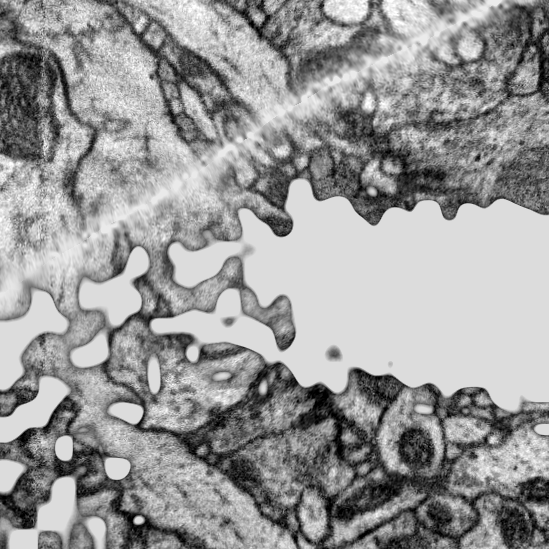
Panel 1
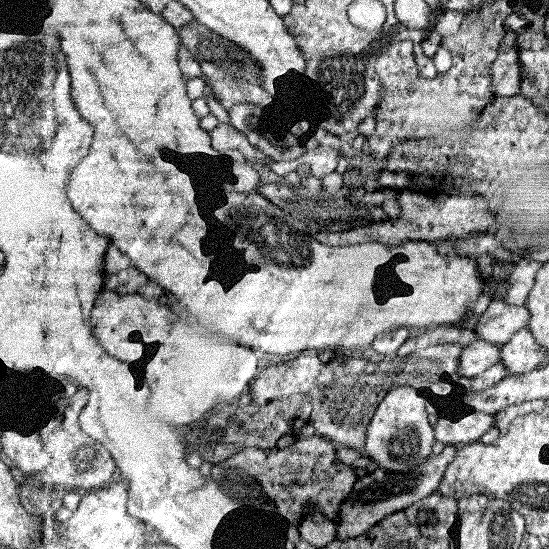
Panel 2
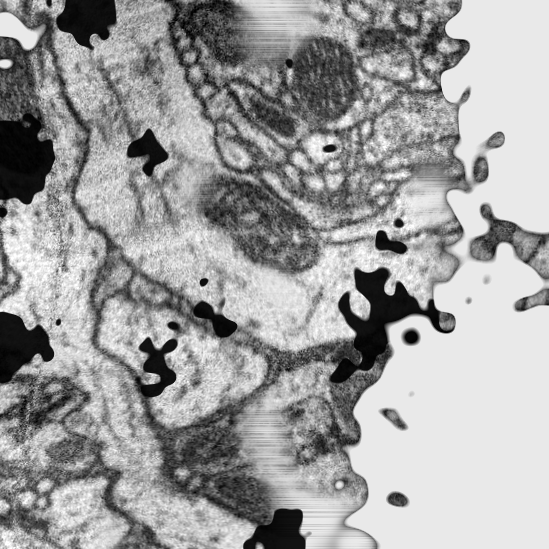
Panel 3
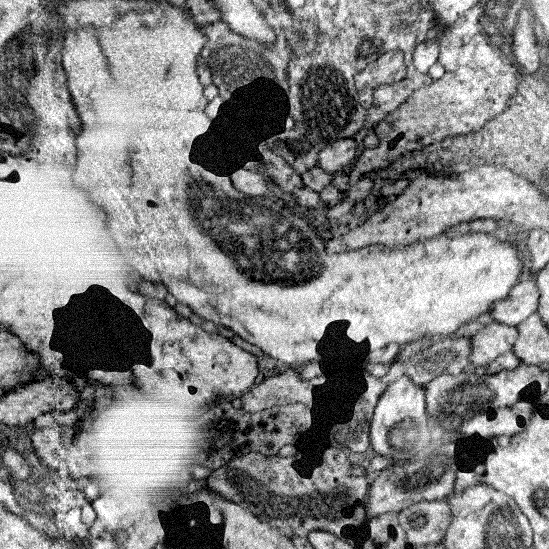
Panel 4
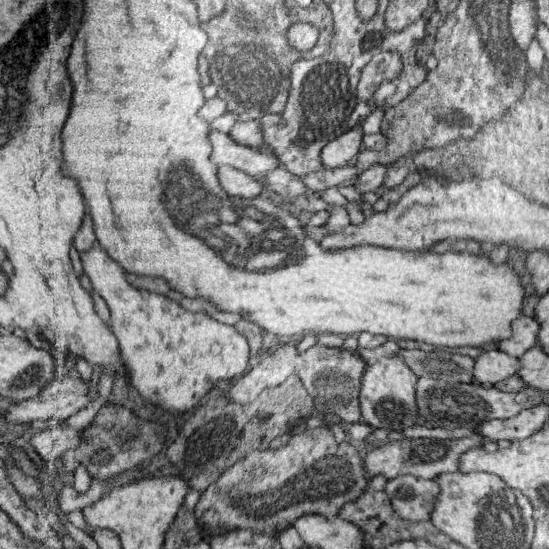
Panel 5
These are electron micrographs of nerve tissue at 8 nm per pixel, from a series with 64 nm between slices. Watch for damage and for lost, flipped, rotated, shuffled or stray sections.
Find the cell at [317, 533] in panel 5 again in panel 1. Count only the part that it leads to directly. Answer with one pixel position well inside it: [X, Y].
[313, 514]

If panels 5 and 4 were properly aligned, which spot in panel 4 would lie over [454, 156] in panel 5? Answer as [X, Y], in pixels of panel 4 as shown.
[459, 149]

